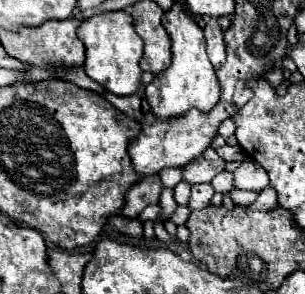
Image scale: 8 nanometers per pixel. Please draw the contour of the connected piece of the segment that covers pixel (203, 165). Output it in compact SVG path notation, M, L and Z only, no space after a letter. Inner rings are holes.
M208 146L196 160L184 166L182 180L188 184L202 184L202 182L210 182L222 170L224 170L224 160L216 154L212 146Z

